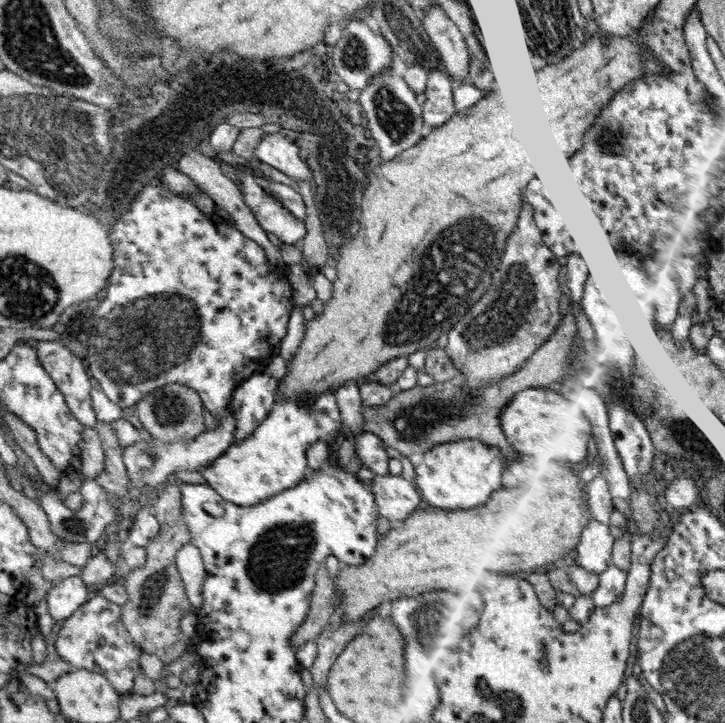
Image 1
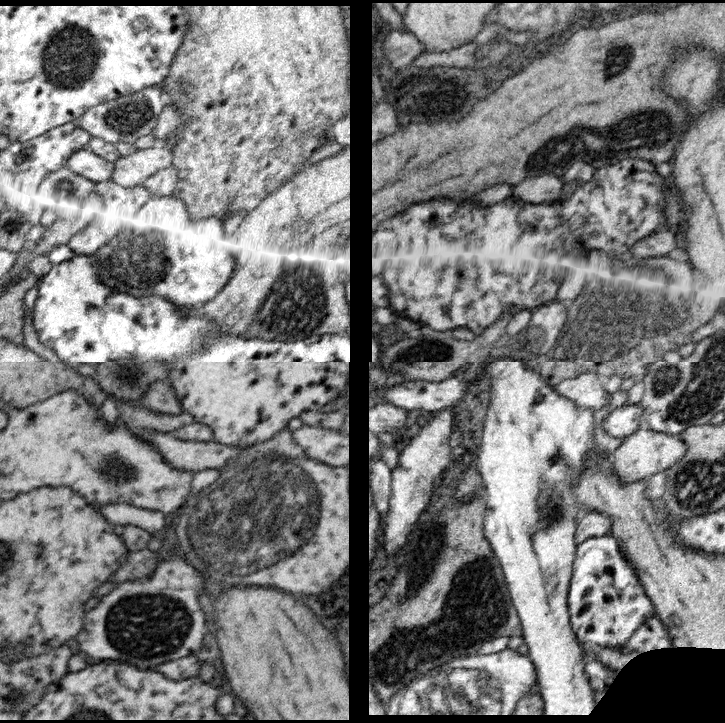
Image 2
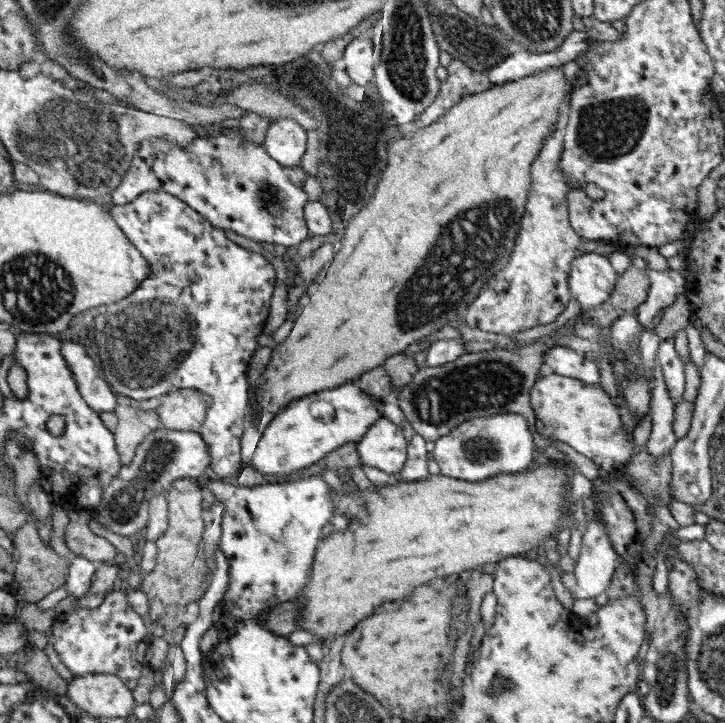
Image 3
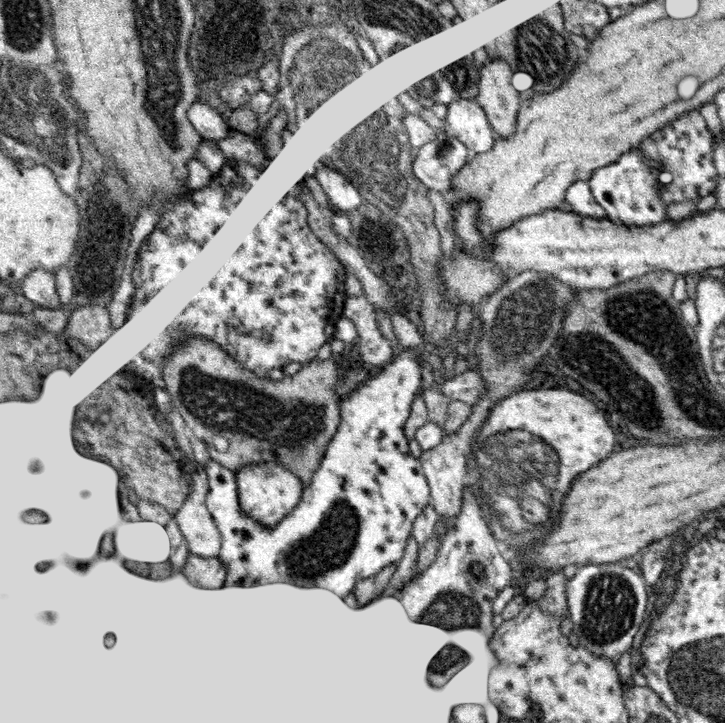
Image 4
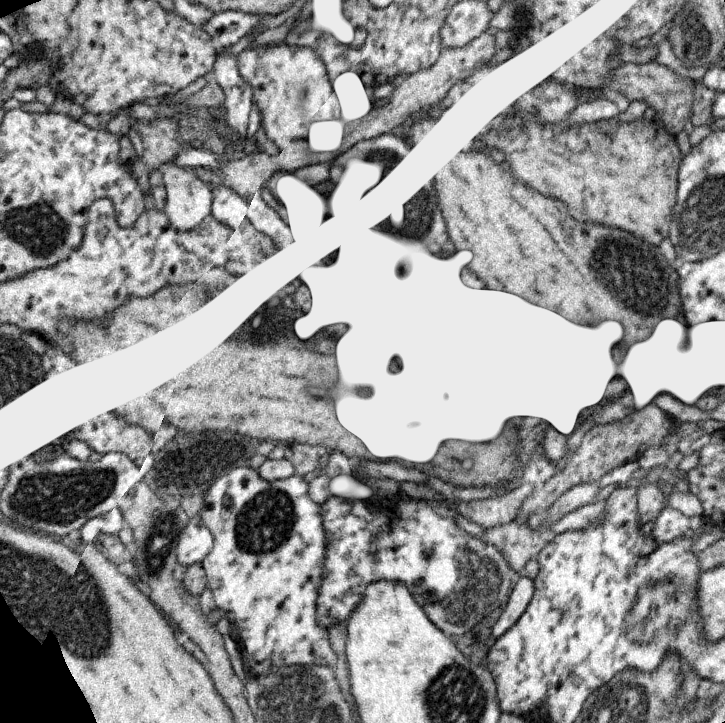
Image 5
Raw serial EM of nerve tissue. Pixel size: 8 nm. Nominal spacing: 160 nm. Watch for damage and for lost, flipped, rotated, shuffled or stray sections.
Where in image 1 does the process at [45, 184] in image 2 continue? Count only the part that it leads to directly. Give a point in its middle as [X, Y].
[159, 600]

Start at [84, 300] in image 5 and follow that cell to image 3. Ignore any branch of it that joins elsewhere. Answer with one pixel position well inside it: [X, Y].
[534, 290]

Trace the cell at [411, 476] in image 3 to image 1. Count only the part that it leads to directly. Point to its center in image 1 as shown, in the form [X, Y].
[398, 497]

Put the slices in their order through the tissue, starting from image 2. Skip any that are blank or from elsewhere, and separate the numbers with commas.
2, 4, 1, 3, 5

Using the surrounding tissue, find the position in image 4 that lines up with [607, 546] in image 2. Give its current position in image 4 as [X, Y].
[596, 172]

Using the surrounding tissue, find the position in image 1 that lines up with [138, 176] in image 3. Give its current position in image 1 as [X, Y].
[125, 178]

